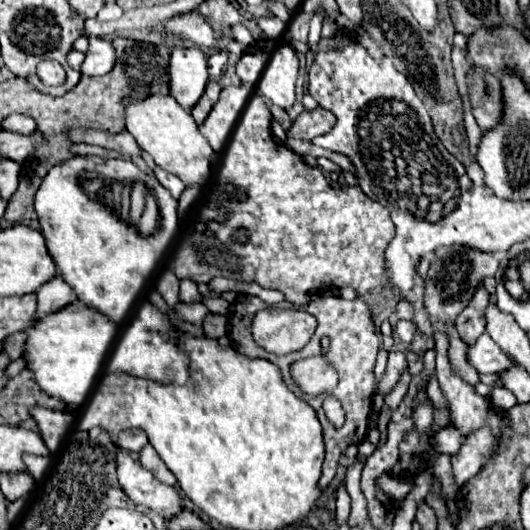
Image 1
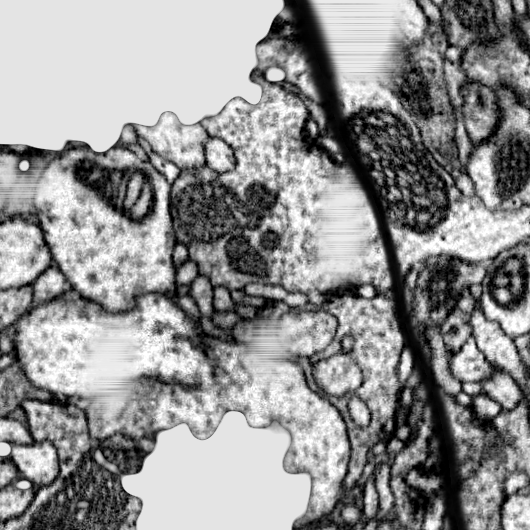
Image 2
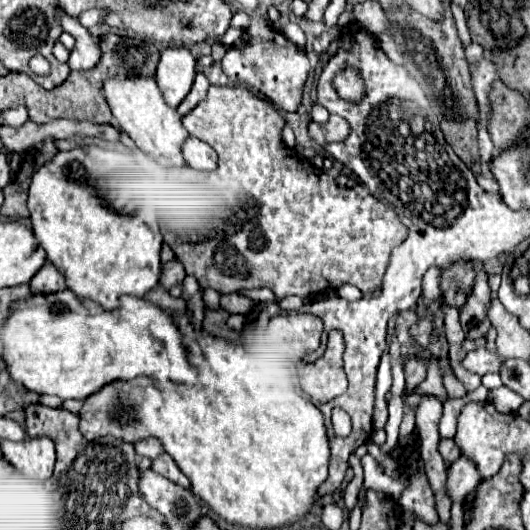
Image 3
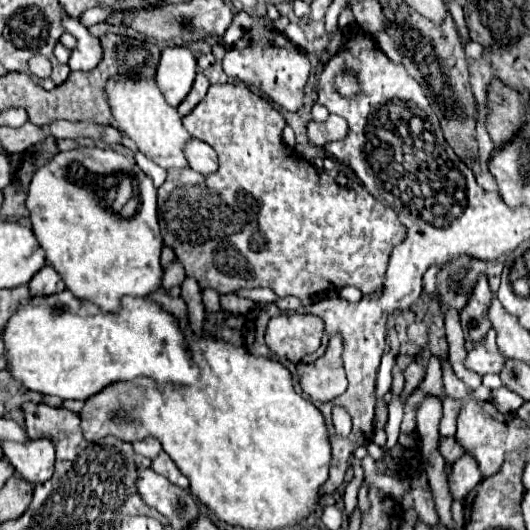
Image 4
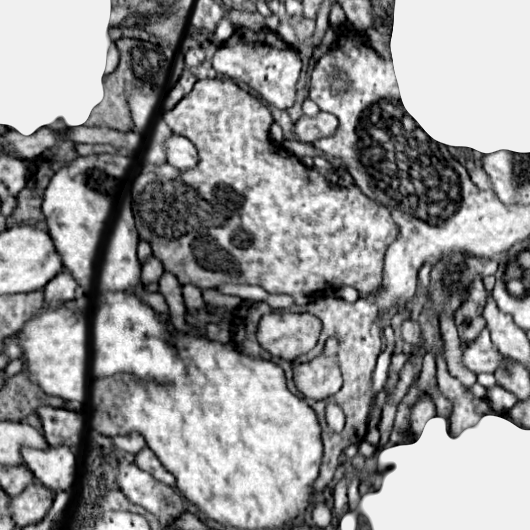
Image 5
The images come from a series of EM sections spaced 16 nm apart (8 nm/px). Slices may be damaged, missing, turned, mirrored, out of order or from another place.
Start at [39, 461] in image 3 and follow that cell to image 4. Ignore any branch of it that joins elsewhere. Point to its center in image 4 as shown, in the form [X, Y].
[35, 462]

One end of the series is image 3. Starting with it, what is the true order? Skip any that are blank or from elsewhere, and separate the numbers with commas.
3, 4, 5, 2, 1

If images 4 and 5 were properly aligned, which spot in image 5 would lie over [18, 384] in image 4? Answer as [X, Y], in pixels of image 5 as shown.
[34, 388]

